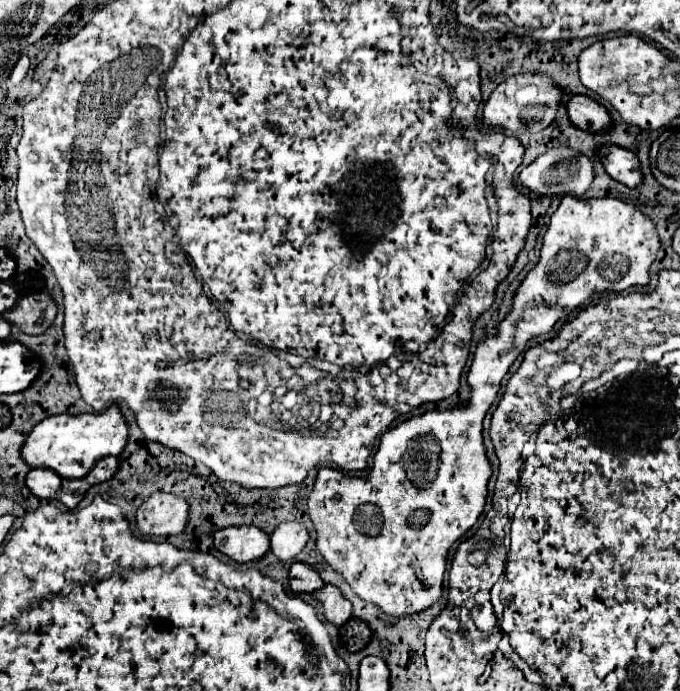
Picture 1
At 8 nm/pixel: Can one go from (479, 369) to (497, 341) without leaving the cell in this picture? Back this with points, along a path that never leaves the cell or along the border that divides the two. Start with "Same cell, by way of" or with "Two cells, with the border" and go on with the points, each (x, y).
Same cell, by way of (490, 355)

